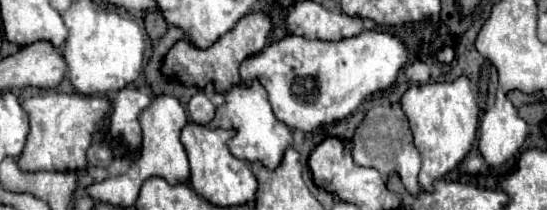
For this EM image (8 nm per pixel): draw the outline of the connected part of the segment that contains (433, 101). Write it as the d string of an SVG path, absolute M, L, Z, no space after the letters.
M459 77L451 83L413 85L401 97L401 105L409 119L415 147L419 149L419 155L423 159L419 185L423 191L433 191L433 181L453 171L465 159L471 145L476 141L479 107L471 93L469 79Z

